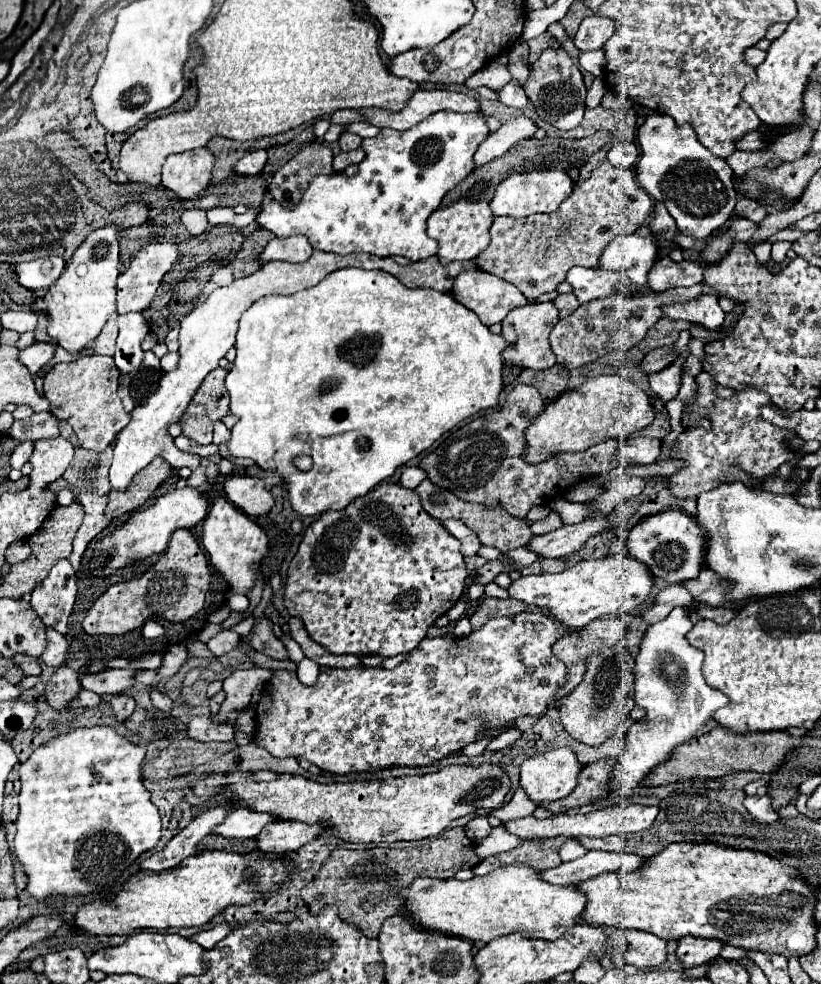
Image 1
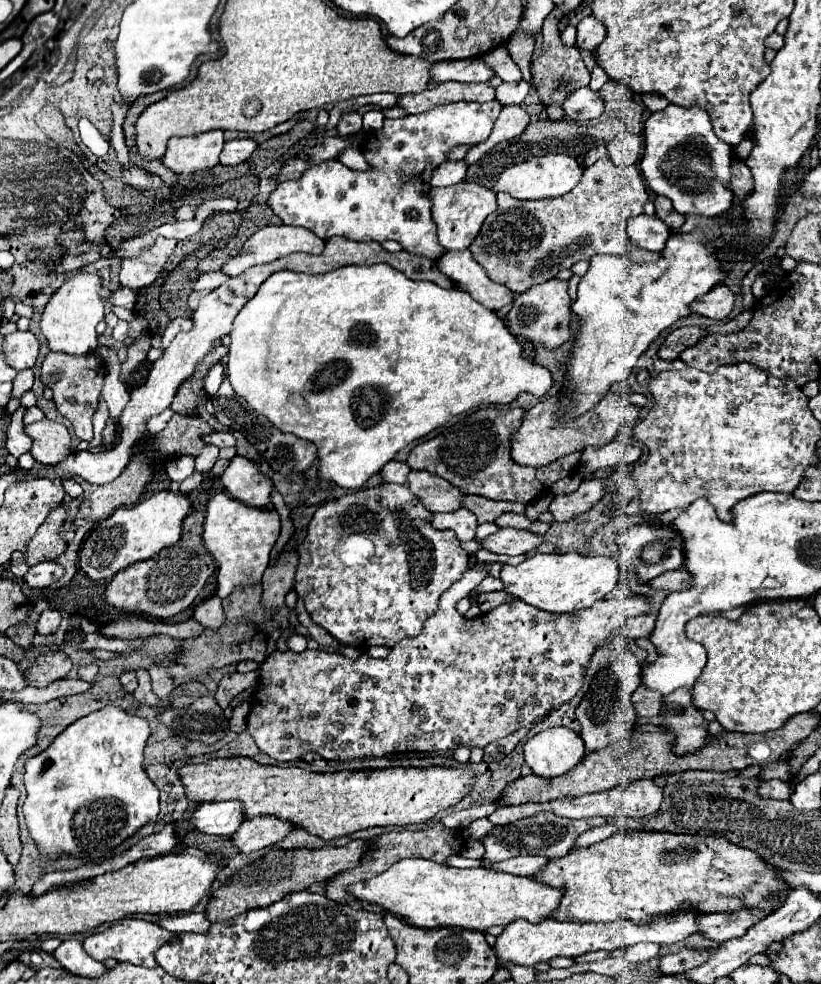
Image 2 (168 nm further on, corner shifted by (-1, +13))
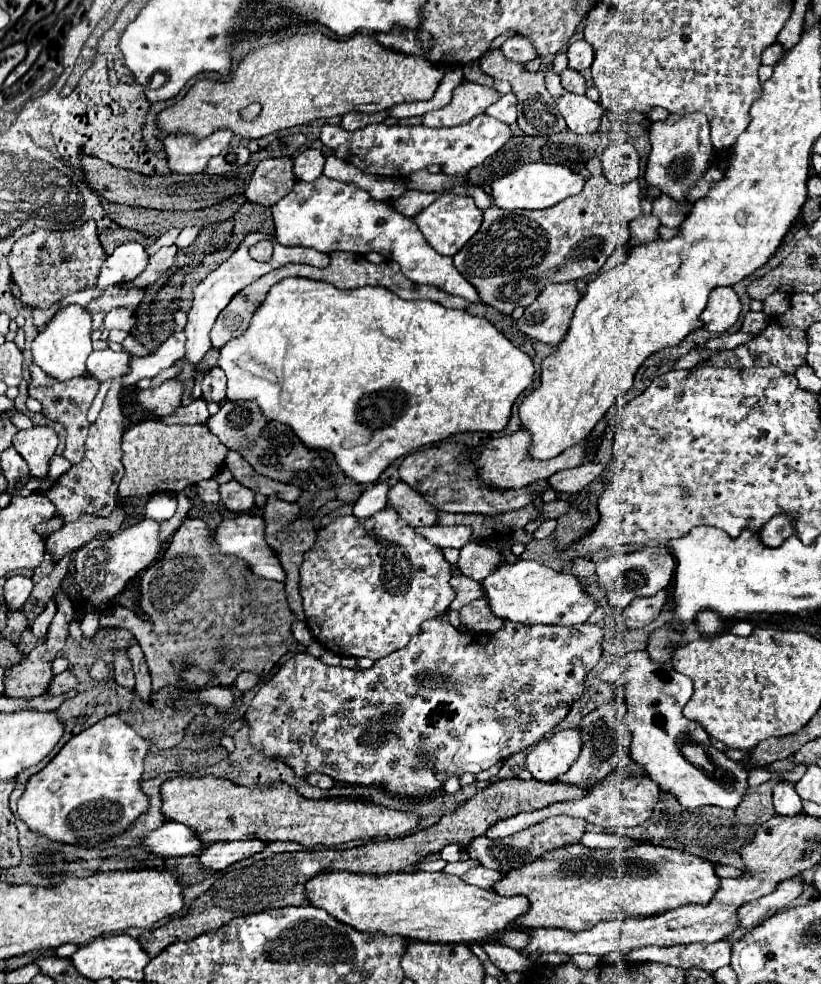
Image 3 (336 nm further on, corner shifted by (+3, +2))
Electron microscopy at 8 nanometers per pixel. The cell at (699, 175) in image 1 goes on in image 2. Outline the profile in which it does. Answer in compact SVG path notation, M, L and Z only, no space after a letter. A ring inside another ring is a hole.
M668 105L666 109L656 111L648 117L644 127L644 157L640 161L640 169L648 187L656 195L668 197L678 213L716 217L728 211L734 199L732 191L726 189L730 177L730 165L732 165L732 147L714 135L710 125L710 115L706 109Z

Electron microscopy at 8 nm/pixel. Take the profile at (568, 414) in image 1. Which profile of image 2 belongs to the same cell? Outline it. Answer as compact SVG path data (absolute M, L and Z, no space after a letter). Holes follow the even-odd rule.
M610 391L592 411L568 421L568 423L560 423L554 419L554 413L558 411L558 407L568 405L566 399L560 399L556 403L552 401L542 401L536 407L532 407L530 411L524 413L520 427L516 429L516 433L512 435L512 459L518 465L526 465L526 467L544 467L552 461L562 459L564 455L570 455L574 451L582 451L588 445L600 447L606 445L608 441L612 441L620 429L620 425L634 425L634 421L638 419L638 407L634 407L632 403L628 403L628 395L626 393L614 393Z

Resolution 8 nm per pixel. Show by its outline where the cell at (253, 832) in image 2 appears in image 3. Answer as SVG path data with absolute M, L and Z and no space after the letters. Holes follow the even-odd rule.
M262 840L216 842L216 844L210 844L202 850L200 864L206 868L212 868L212 870L224 870L238 860L244 860L244 858L250 858L250 856L262 852L266 844L268 842L262 842Z

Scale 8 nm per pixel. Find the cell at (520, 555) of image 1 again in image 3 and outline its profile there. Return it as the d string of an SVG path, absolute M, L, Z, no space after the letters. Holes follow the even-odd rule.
M440 616L434 620L428 620L422 624L422 632L418 636L412 636L412 642L408 642L406 648L400 648L386 658L380 658L374 662L372 668L360 670L360 668L342 668L342 666L326 666L318 658L314 658L308 652L294 654L286 664L280 666L280 670L274 674L272 680L268 680L254 700L250 702L246 710L246 720L250 726L250 742L254 750L260 750L266 758L282 760L286 766L292 768L296 776L306 776L310 772L320 772L328 774L336 782L346 782L346 784L362 784L362 786L384 786L388 792L394 792L396 796L428 796L444 786L444 782L452 774L464 774L472 772L478 774L490 766L494 766L500 760L506 760L508 756L540 742L544 734L552 732L556 724L560 724L566 714L570 712L570 706L582 698L586 690L586 676L588 672L598 664L602 658L602 639L604 628L597 624L580 624L580 626L524 626L518 622L510 624L512 630L508 628L508 622L496 636L490 636L490 640L474 642L472 632L460 632L456 630L448 618Z

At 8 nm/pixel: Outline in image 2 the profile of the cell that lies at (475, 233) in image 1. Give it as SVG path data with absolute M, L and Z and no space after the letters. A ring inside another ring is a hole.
M460 183L454 187L444 187L444 189L432 189L430 191L432 199L432 221L438 227L438 241L444 249L468 249L470 241L474 241L476 233L480 231L480 225L484 219L496 211L496 197L494 191L478 185L478 183Z

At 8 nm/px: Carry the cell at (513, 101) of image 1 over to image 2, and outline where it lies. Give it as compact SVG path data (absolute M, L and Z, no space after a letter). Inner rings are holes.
M526 81L502 83L500 87L496 87L496 101L500 101L502 105L520 105L528 95L528 91L530 91L530 83Z

